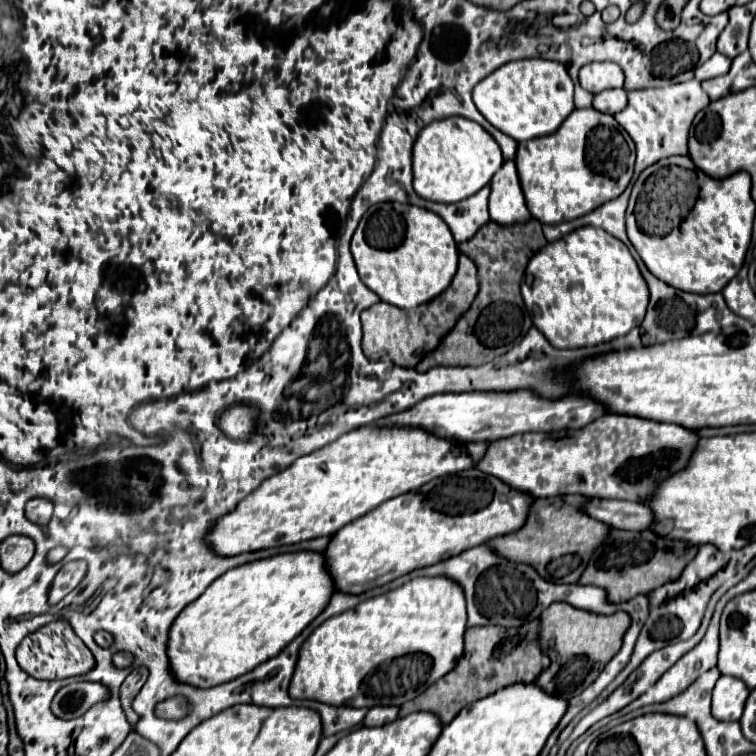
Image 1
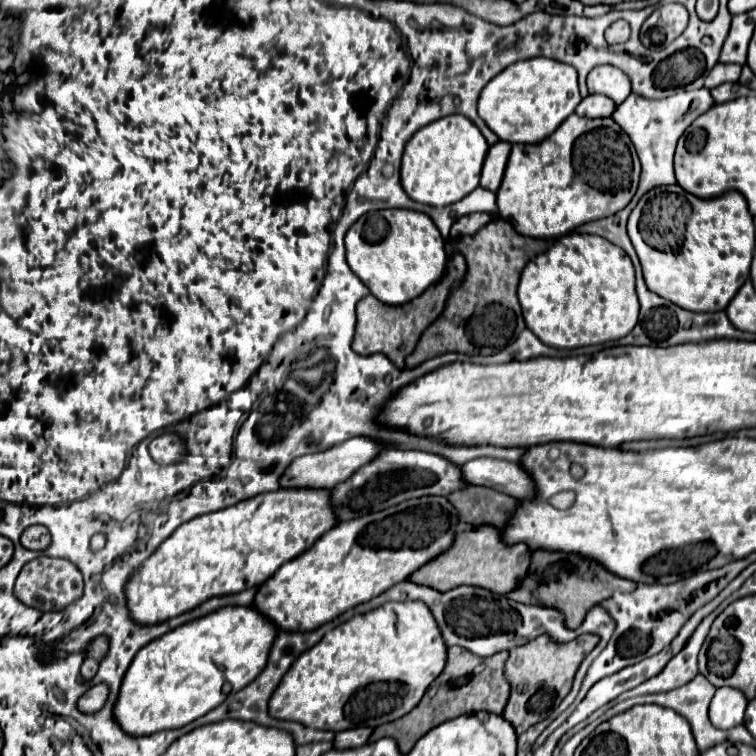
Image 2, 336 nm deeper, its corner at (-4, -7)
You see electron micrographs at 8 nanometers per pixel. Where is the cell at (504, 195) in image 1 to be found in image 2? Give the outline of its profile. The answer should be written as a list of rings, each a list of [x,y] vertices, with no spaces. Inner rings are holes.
[[[497,142],[493,146],[489,146],[489,152],[485,156],[483,162],[483,170],[481,170],[481,186],[495,192],[501,184],[503,172],[505,172],[505,164],[509,160],[509,152],[511,152],[511,144],[509,142]]]

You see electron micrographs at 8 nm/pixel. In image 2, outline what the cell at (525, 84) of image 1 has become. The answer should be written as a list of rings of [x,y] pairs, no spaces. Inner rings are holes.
[[[529,58],[515,62],[507,66],[503,72],[499,72],[483,90],[479,96],[479,116],[485,120],[485,124],[499,136],[499,140],[505,142],[521,142],[521,144],[537,144],[543,138],[547,138],[555,128],[575,112],[575,106],[581,102],[579,88],[577,88],[577,72],[573,66],[551,60],[551,58]]]

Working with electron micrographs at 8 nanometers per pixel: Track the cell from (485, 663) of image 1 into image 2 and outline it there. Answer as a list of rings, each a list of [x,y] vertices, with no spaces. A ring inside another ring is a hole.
[[[451,646],[447,650],[447,662],[445,662],[443,672],[429,686],[429,690],[425,692],[425,696],[417,704],[417,708],[413,708],[407,716],[403,716],[399,720],[393,720],[393,722],[387,722],[387,724],[375,728],[369,742],[375,742],[377,738],[393,738],[399,746],[399,752],[407,754],[413,748],[413,744],[421,736],[425,736],[431,728],[435,728],[451,718],[463,716],[465,712],[471,714],[471,712],[485,710],[485,712],[503,714],[507,696],[509,696],[509,684],[505,682],[505,676],[503,676],[503,664],[505,664],[507,656],[509,656],[509,652],[497,652],[495,656],[477,658],[477,656],[471,656],[463,648]],[[433,698],[435,698],[435,702],[433,702]]]

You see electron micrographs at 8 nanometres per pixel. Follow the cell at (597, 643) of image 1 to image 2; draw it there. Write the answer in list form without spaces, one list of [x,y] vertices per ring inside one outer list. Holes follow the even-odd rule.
[[[583,634],[567,644],[551,644],[547,636],[539,636],[523,646],[509,650],[505,676],[507,676],[507,682],[511,684],[511,696],[509,696],[507,708],[503,710],[503,718],[513,724],[517,734],[525,732],[529,726],[547,718],[549,712],[561,704],[561,700],[571,690],[571,682],[577,672],[577,666],[581,664],[583,656],[597,646],[597,642],[599,638],[595,634]]]

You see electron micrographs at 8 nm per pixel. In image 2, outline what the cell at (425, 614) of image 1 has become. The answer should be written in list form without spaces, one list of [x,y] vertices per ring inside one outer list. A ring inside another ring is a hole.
[[[387,602],[367,614],[357,614],[327,632],[319,644],[295,660],[269,700],[269,716],[299,722],[317,730],[349,730],[357,726],[379,726],[411,712],[423,698],[429,682],[439,676],[447,660],[447,646],[439,636],[429,608],[423,602]]]

